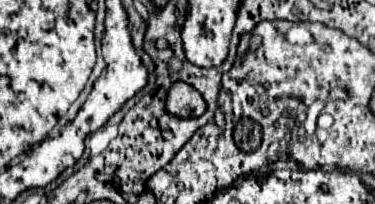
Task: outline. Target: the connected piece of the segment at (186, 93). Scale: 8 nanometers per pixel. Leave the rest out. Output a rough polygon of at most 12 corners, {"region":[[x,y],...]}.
{"region":[[174,82],[166,110],[178,118],[198,118],[206,110],[200,92]]}

